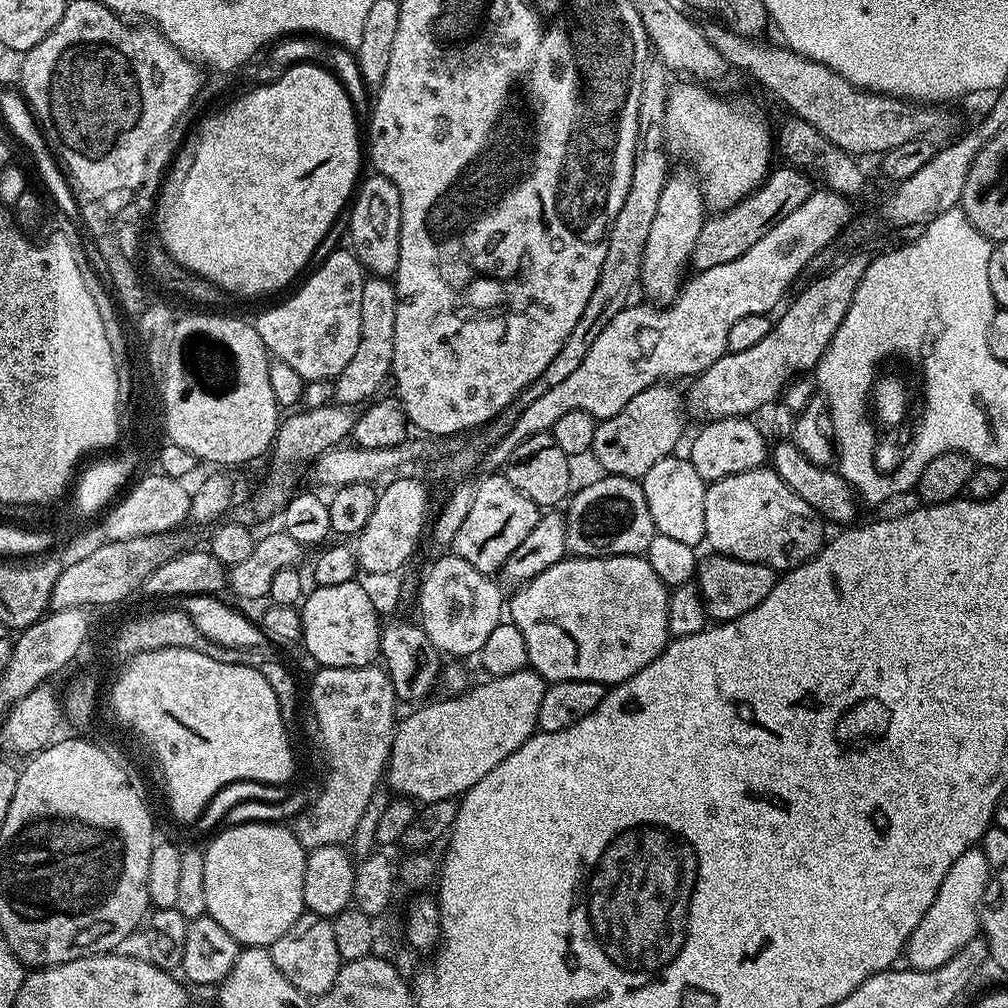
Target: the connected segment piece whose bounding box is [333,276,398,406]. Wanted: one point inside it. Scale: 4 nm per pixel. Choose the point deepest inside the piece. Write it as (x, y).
(372, 363)

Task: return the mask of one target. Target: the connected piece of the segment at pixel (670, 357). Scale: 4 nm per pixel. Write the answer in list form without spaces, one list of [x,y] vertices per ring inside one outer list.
[[[830,188],[814,190],[810,198],[806,198],[806,202],[798,206],[798,210],[786,214],[786,218],[782,218],[782,222],[778,222],[774,230],[762,234],[762,238],[758,238],[758,242],[754,242],[754,246],[750,246],[750,250],[746,250],[742,258],[734,258],[734,262],[726,262],[722,266],[710,266],[710,270],[705,272],[696,272],[693,280],[691,277],[681,288],[673,304],[656,307],[644,302],[633,303],[614,314],[606,330],[598,334],[594,346],[590,346],[586,358],[582,358],[582,366],[578,366],[578,370],[574,370],[574,374],[570,374],[566,382],[558,382],[558,386],[546,390],[542,398],[534,398],[534,402],[530,402],[530,406],[526,406],[522,414],[516,416],[514,426],[503,433],[499,437],[500,441],[489,450],[484,460],[482,458],[482,464],[488,470],[503,469],[510,454],[514,454],[514,450],[518,450],[518,446],[522,446],[526,438],[540,432],[551,433],[554,422],[558,422],[562,414],[570,414],[570,410],[582,410],[596,417],[597,421],[608,420],[623,410],[630,398],[634,398],[634,394],[642,394],[642,390],[661,382],[675,381],[675,376],[695,378],[710,366],[714,366],[714,362],[718,362],[718,358],[722,358],[728,351],[730,329],[734,327],[734,322],[738,322],[738,318],[750,318],[750,314],[762,316],[771,313],[771,308],[779,309],[780,299],[789,295],[788,287],[799,278],[800,271],[804,267],[807,269],[814,257],[825,251],[829,247],[827,244],[844,227],[847,229],[853,223],[852,204],[849,197]]]

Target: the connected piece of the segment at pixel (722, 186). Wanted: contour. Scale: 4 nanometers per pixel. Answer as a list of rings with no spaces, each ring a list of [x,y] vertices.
[[[684,82],[671,89],[668,94],[666,110],[666,126],[664,138],[666,148],[673,157],[693,156],[696,159],[695,175],[700,181],[700,189],[704,192],[704,203],[709,209],[723,210],[733,208],[743,196],[749,196],[754,189],[762,184],[773,167],[774,132],[760,116],[739,108],[732,100],[723,100],[720,96],[711,96],[709,89],[703,84]]]

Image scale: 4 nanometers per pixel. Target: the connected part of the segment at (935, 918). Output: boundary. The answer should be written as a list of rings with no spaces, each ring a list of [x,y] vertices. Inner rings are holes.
[[[979,846],[968,848],[950,870],[946,870],[946,878],[942,878],[942,886],[938,886],[938,894],[934,902],[930,902],[930,910],[922,914],[922,922],[914,926],[912,937],[908,939],[906,945],[906,960],[913,968],[922,970],[934,970],[962,946],[966,946],[972,940],[977,939],[980,932],[980,910],[984,899],[984,892],[990,883],[990,869],[986,862],[986,854],[982,854]],[[989,875],[989,876],[988,876]]]

